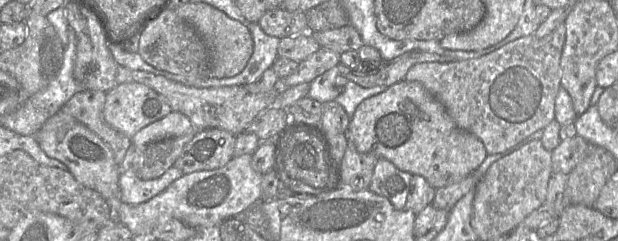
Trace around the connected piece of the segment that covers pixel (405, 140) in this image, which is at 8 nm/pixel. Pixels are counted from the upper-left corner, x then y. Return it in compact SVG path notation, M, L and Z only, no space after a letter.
M402 80L386 88L384 92L363 100L358 105L355 113L351 117L349 127L345 134L349 141L349 144L353 145L358 152L373 154L377 158L389 160L401 171L409 172L413 175L423 176L427 180L427 182L436 189L461 181L463 178L473 173L482 164L482 162L488 155L483 142L474 134L460 129L453 121L453 119L449 116L443 104L421 83L414 81Z

